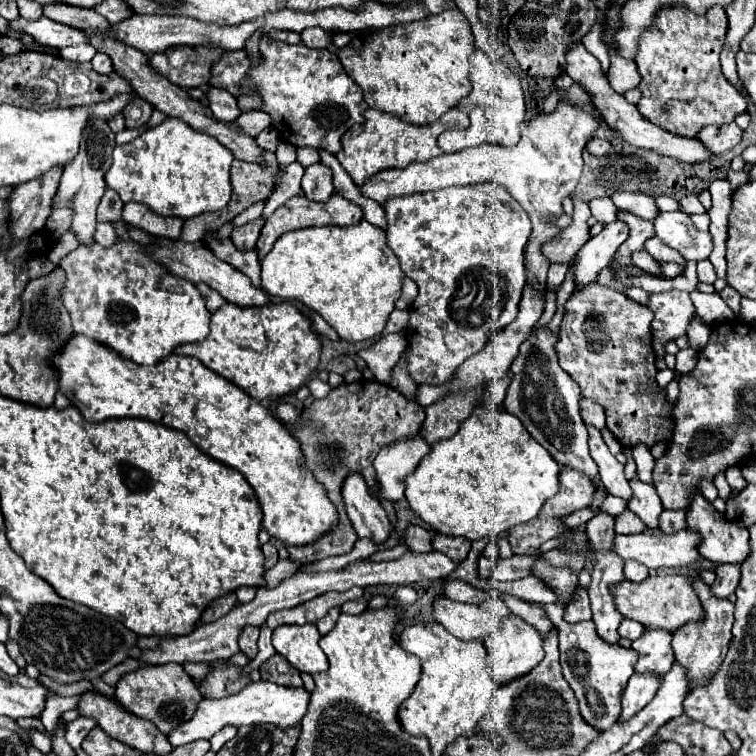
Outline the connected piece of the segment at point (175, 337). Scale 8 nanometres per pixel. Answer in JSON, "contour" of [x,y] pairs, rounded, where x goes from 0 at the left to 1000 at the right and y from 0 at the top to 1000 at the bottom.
{"contour":[[[153,319],[148,327],[135,327],[130,321],[122,321],[119,327],[106,324],[103,329],[82,340],[77,351],[87,358],[79,396],[87,411],[93,411],[98,438],[156,464],[177,480],[204,483],[220,475],[235,456],[267,451],[278,440],[278,411],[272,409],[259,377],[228,364],[214,348],[204,345],[204,340],[198,340],[196,332],[188,329],[183,321]]]}

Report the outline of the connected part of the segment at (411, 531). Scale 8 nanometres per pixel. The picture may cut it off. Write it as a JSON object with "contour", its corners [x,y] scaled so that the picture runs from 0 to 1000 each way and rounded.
{"contour":[[[542,694],[537,700],[537,718],[548,731],[571,731],[574,729],[571,705],[558,697],[550,697],[550,694]]]}

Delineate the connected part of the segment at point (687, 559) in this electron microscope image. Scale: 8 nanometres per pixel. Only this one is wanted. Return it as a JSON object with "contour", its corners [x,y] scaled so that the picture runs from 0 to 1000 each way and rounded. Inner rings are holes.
{"contour":[[[902,700],[889,708],[815,708],[812,726],[825,742],[839,739],[860,753],[894,753],[926,739],[923,718],[921,702]]]}

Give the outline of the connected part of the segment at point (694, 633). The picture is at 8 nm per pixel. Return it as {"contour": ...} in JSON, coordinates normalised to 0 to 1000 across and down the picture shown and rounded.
{"contour":[[[923,763],[918,771],[918,779],[929,795],[931,803],[931,819],[929,824],[913,824],[902,829],[902,835],[894,835],[889,843],[889,856],[892,856],[892,877],[902,880],[907,885],[907,898],[910,898],[910,914],[915,914],[923,906],[931,906],[955,880],[966,845],[968,845],[968,824],[971,824],[971,800],[963,792],[947,792],[939,784],[939,776]]]}

